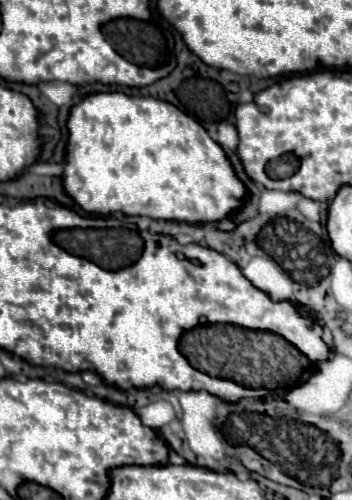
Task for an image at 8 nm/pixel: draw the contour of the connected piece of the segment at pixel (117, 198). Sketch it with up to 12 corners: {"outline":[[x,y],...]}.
{"outline":[[179,107],[71,109],[65,191],[89,213],[213,223],[249,189]]}

